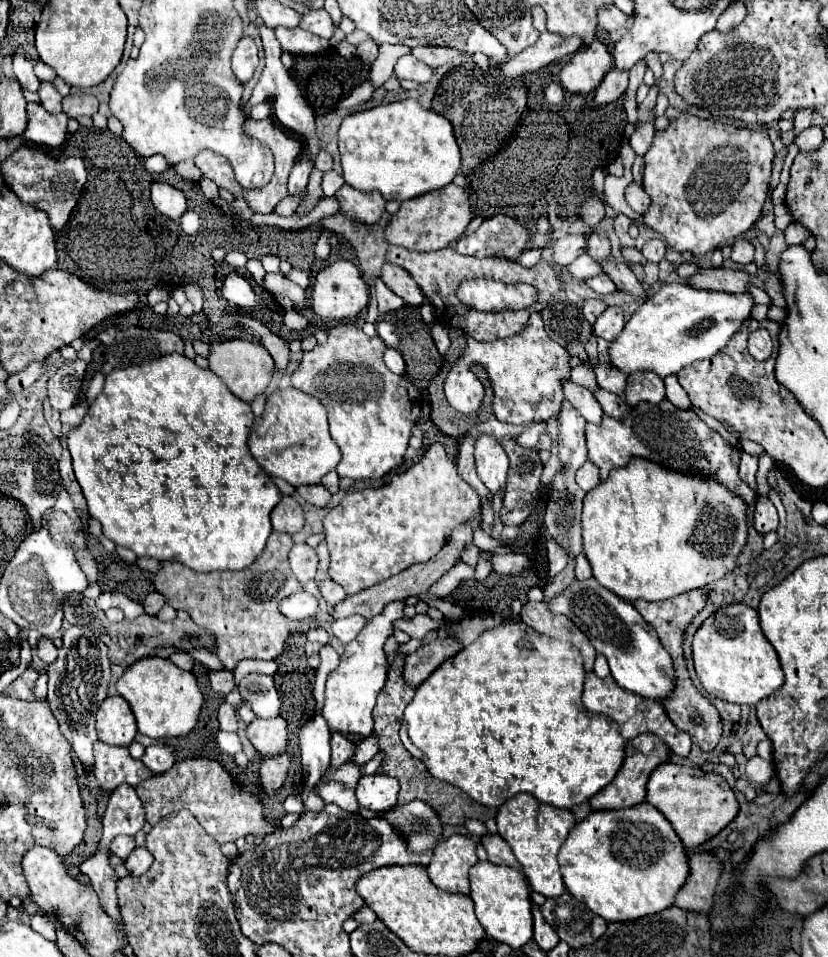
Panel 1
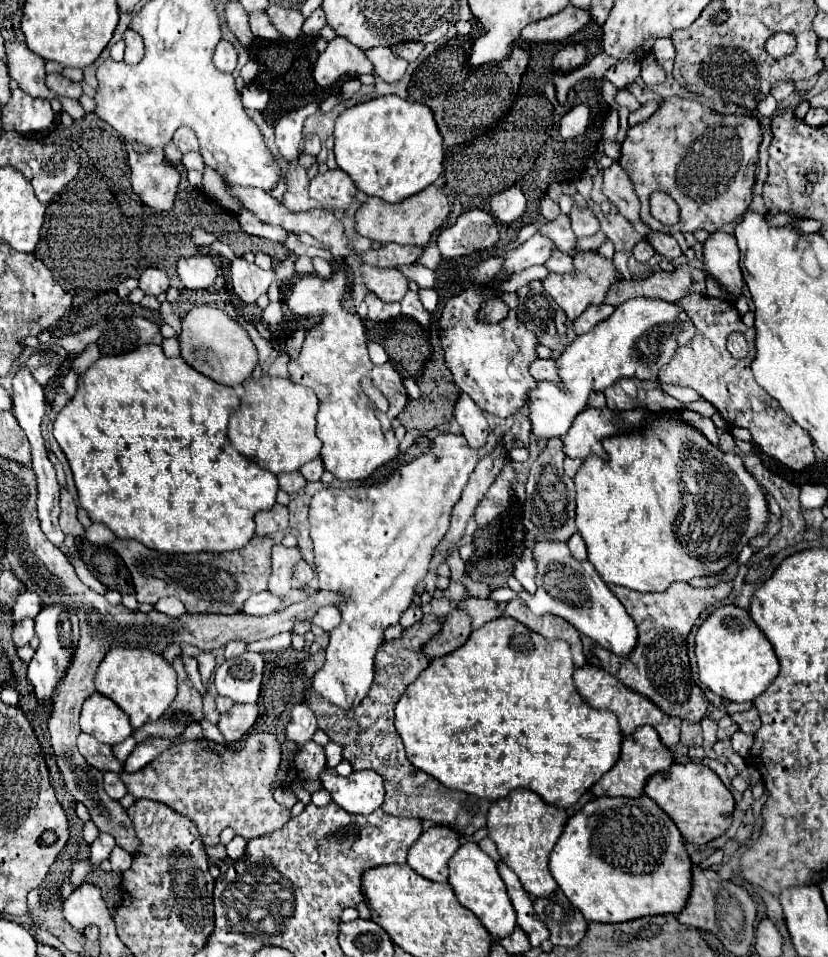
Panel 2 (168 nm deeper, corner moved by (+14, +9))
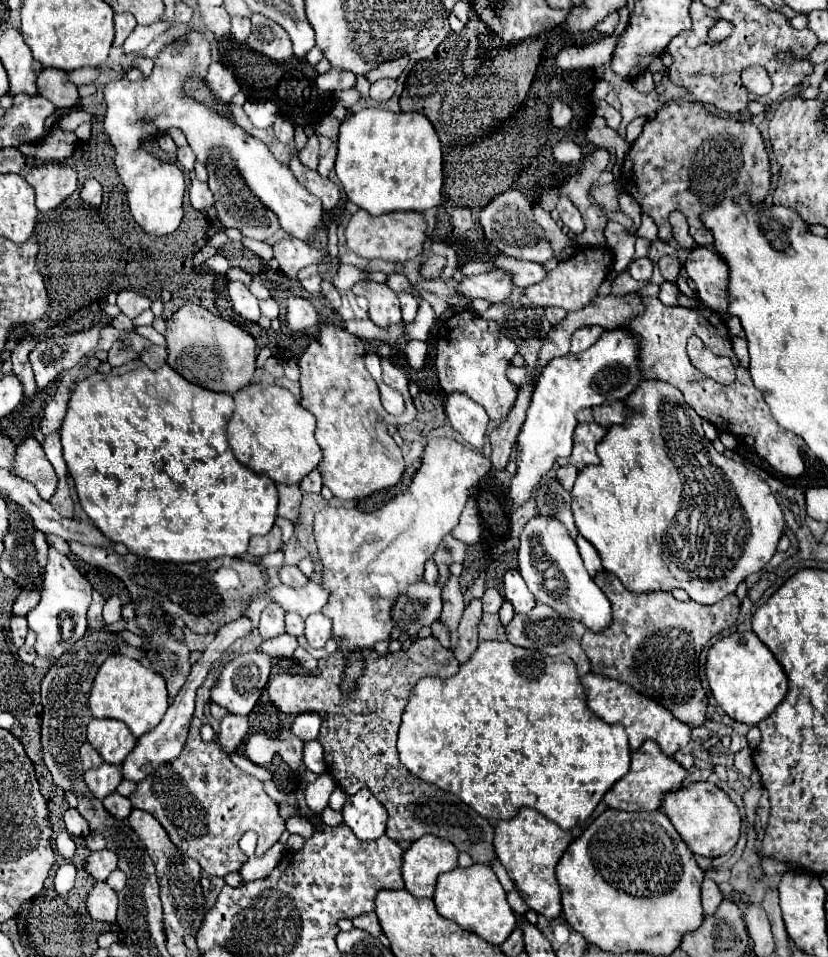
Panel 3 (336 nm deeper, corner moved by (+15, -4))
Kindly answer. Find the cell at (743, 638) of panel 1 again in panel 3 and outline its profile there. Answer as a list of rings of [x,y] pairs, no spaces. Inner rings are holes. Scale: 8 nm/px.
[[[733,633],[729,637],[719,639],[707,655],[707,681],[713,691],[717,703],[725,709],[729,717],[745,725],[759,725],[767,715],[771,715],[777,705],[787,695],[787,675],[781,663],[773,657],[773,653],[761,643],[761,639],[749,633]]]

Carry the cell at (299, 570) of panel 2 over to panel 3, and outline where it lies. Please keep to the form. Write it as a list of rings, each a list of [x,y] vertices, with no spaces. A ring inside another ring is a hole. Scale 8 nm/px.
[[[283,565],[279,569],[279,579],[289,587],[305,587],[307,577],[295,565]]]

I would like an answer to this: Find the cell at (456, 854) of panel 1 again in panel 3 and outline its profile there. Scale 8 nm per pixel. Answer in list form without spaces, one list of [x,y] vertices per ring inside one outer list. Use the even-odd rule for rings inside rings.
[[[423,835],[413,841],[401,865],[405,889],[415,897],[431,897],[437,877],[445,871],[453,871],[457,867],[457,857],[459,851],[447,839]]]

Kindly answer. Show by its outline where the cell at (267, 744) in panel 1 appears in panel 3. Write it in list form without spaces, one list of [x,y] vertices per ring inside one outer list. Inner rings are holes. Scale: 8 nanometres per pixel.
[[[227,713],[227,715],[221,719],[221,733],[219,733],[217,743],[219,743],[219,745],[223,747],[223,751],[227,751],[227,753],[237,751],[239,743],[245,739],[247,731],[249,731],[249,721],[247,721],[247,717]]]

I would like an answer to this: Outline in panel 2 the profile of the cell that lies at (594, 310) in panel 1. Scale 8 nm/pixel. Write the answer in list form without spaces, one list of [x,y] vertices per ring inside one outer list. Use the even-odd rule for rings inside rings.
[[[580,252],[578,256],[574,256],[574,268],[576,270],[572,274],[550,272],[544,278],[546,292],[560,304],[560,308],[566,312],[570,322],[576,320],[588,306],[602,304],[604,298],[606,298],[606,290],[610,290],[610,286],[614,286],[614,282],[620,282],[612,260],[606,260],[606,258],[602,258],[594,252]]]

